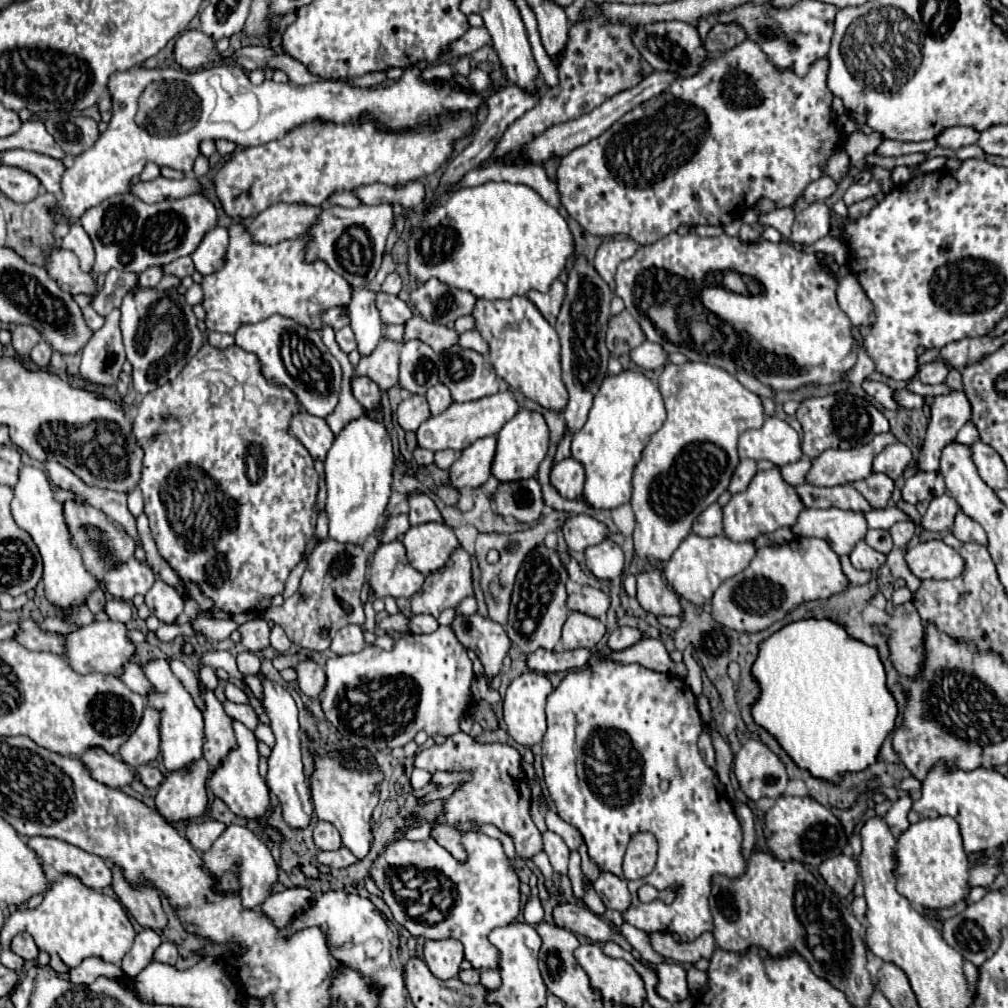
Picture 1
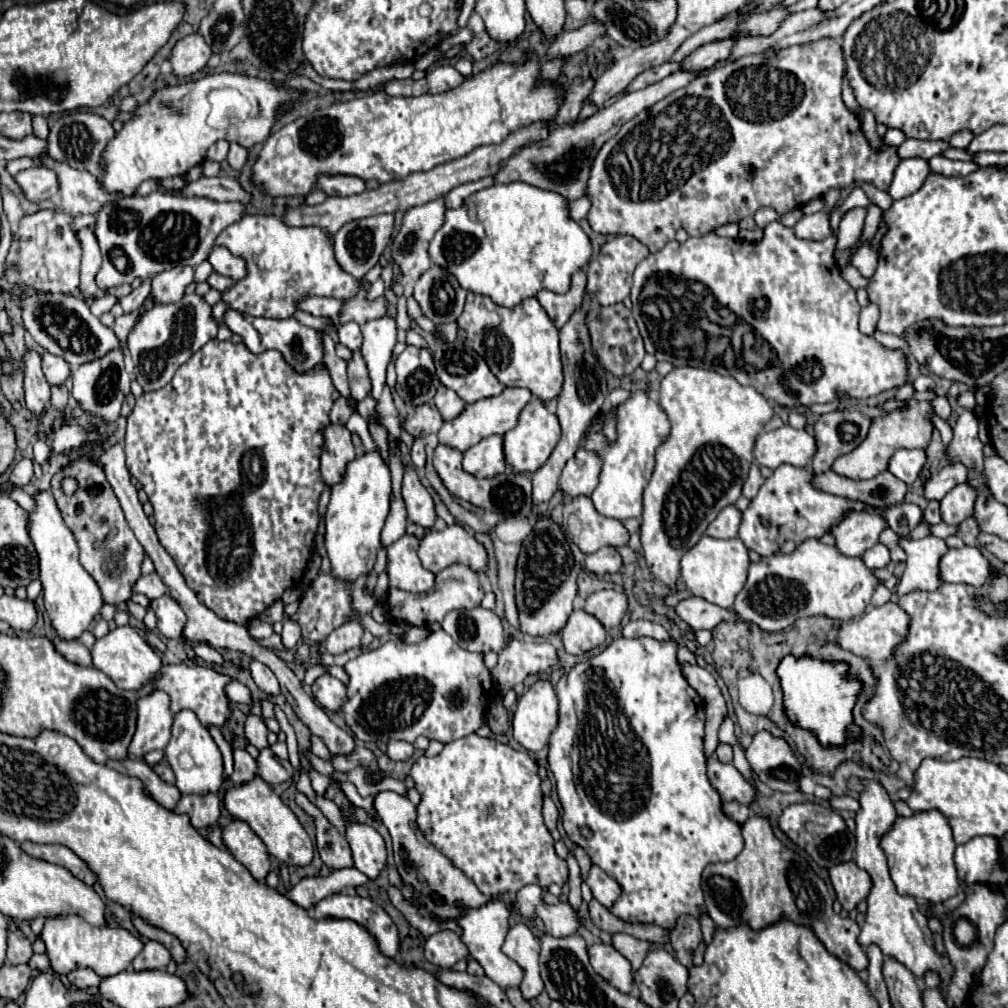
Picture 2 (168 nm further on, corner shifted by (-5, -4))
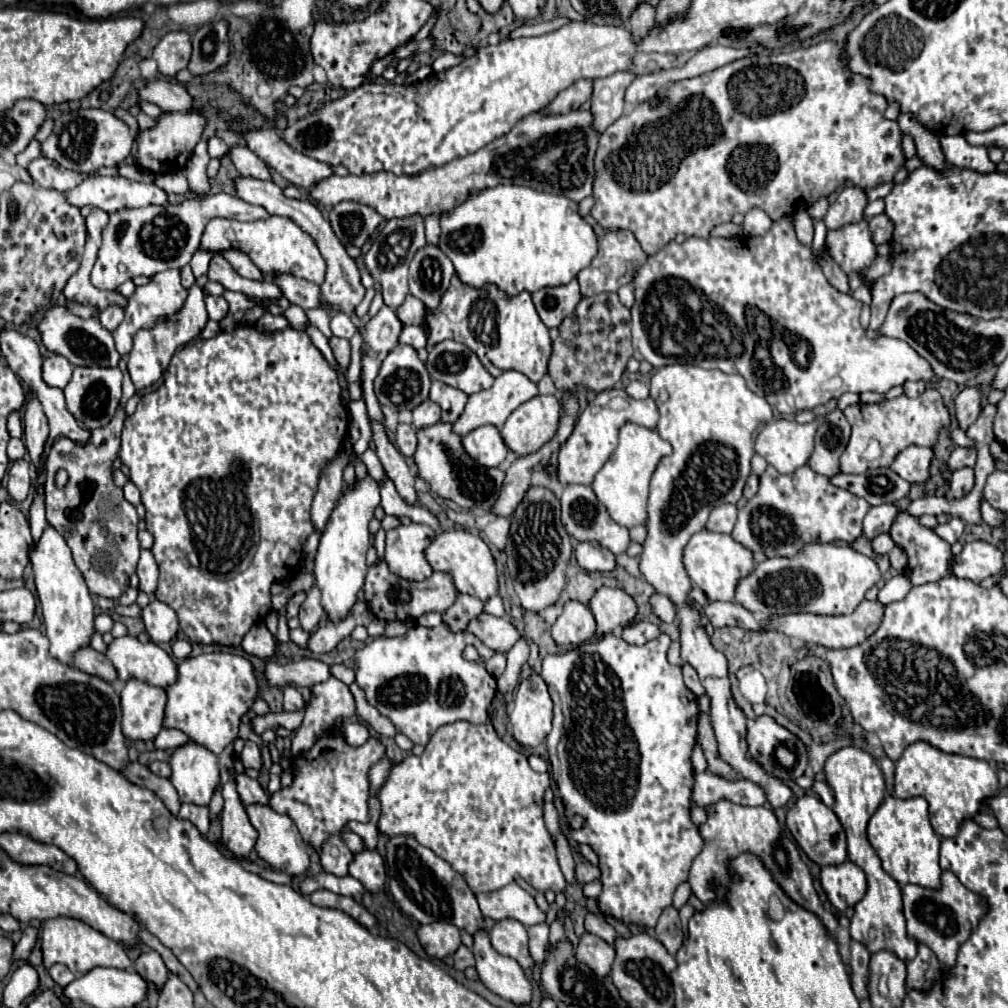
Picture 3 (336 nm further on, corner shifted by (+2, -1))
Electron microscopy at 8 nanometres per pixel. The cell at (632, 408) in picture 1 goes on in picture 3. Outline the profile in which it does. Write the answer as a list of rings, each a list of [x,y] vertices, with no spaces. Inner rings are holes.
[[[625,422],[619,430],[619,446],[611,454],[611,458],[605,462],[605,466],[595,474],[595,480],[591,484],[595,496],[605,504],[609,516],[625,526],[637,526],[645,524],[645,504],[649,494],[649,478],[657,468],[657,462],[661,456],[667,456],[671,452],[671,444],[663,440],[657,430],[639,426],[635,422]]]

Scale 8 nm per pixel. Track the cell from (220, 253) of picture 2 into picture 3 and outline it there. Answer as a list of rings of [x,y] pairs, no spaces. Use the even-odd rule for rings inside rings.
[[[225,250],[221,252],[221,256],[233,266],[233,270],[239,276],[249,278],[249,280],[261,280],[261,272],[257,272],[257,266],[241,250]]]

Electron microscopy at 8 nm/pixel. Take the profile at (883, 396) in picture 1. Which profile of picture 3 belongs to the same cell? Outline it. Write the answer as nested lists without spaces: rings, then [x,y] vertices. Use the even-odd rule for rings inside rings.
[[[981,498],[981,518],[983,518],[989,526],[1003,526],[1003,514],[997,512],[985,498]]]

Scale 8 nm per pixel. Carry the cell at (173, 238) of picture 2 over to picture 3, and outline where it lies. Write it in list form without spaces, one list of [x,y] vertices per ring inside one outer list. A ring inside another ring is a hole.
[[[225,192],[205,194],[201,198],[185,198],[179,204],[151,204],[147,208],[117,210],[109,214],[109,222],[103,228],[103,244],[91,272],[91,282],[99,290],[115,290],[119,284],[135,276],[153,276],[169,268],[183,268],[199,250],[203,230],[211,218],[261,220],[265,216],[269,216],[265,208],[247,204],[241,198]]]

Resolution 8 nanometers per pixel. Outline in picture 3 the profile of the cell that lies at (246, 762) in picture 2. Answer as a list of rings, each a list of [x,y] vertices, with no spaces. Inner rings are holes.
[[[235,774],[235,784],[237,784],[237,794],[243,804],[269,804],[267,794],[263,792],[261,784],[255,778],[249,778],[247,774]]]

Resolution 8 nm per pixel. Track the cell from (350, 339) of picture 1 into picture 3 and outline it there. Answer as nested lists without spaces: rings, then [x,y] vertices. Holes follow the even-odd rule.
[[[335,312],[331,316],[331,332],[333,332],[333,336],[349,340],[355,334],[355,324],[351,322],[351,318],[345,312]]]

